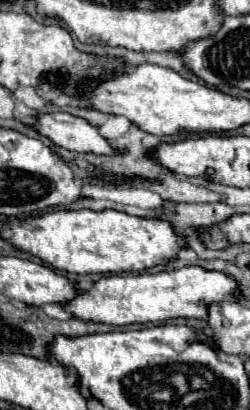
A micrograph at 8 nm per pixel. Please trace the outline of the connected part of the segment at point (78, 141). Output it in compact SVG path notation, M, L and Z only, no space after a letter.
M69 113L39 115L33 127L63 149L71 149L77 153L95 153L95 155L115 153L109 141L101 137L97 127Z

